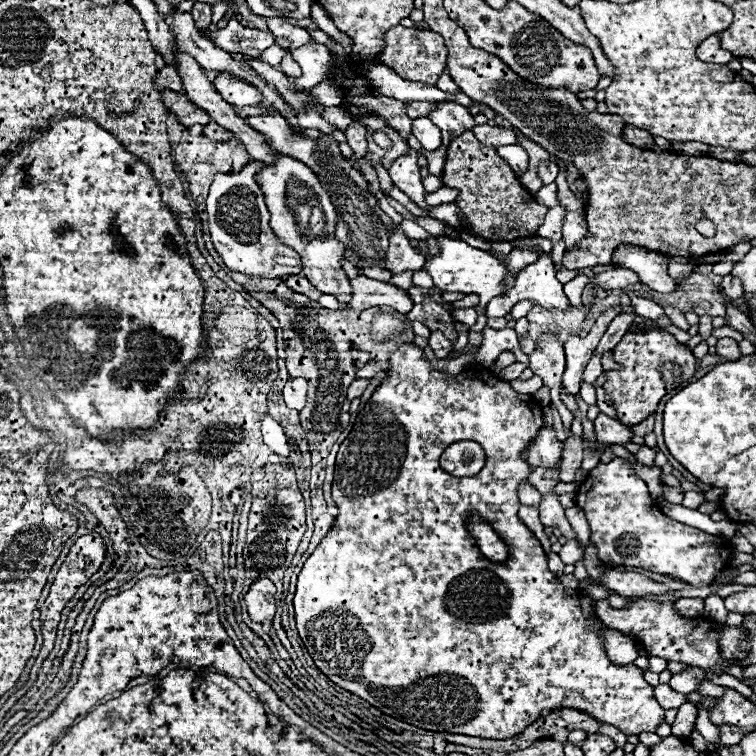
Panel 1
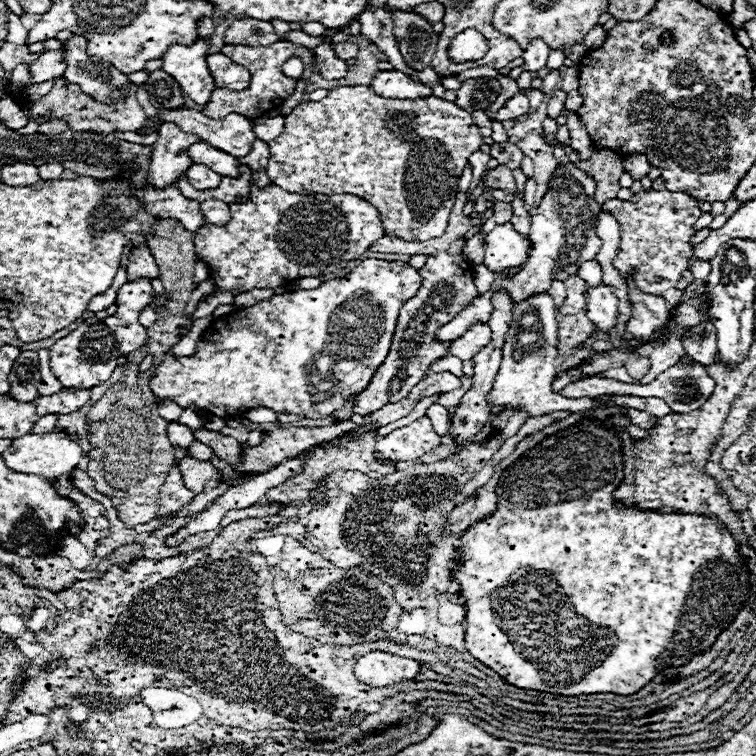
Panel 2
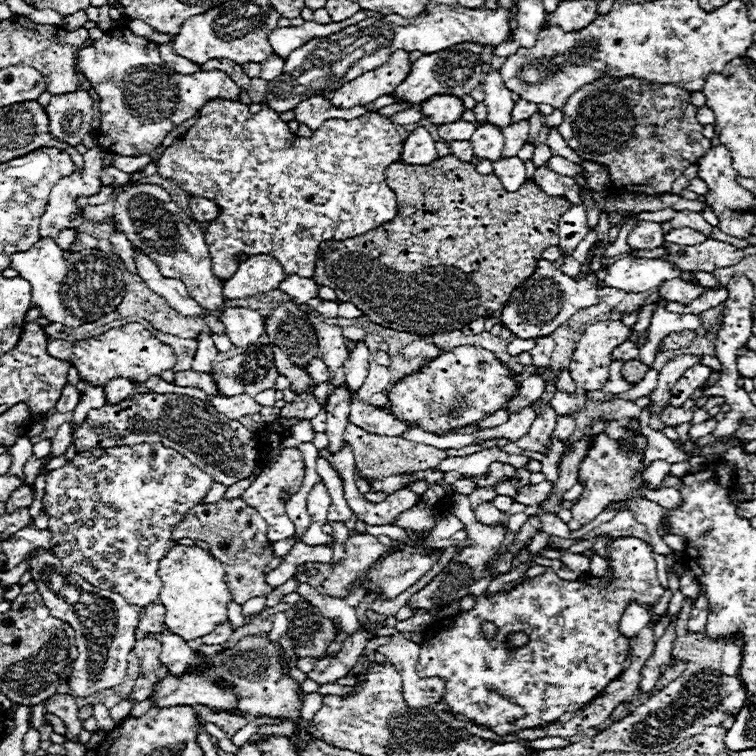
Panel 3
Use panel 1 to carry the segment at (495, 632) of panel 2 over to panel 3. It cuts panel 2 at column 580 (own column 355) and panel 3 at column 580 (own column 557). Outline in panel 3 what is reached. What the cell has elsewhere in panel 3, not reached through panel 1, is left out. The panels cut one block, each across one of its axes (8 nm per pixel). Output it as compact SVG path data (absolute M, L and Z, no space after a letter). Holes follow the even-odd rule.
M622 536L608 544L610 560L606 576L582 576L574 582L562 580L552 568L534 576L522 584L516 584L508 592L494 592L492 596L480 596L476 606L450 620L436 620L424 630L422 650L418 658L418 674L424 678L440 676L446 682L444 700L454 714L464 714L480 726L490 726L496 734L508 734L524 728L542 728L558 720L566 712L584 708L596 694L620 676L624 660L630 650L630 638L622 636L618 626L620 618L630 602L642 608L656 606L664 594L656 578L656 562L648 544L634 536ZM492 622L498 634L490 640L482 636L482 624ZM508 632L526 632L530 642L518 650L508 650L504 640Z

